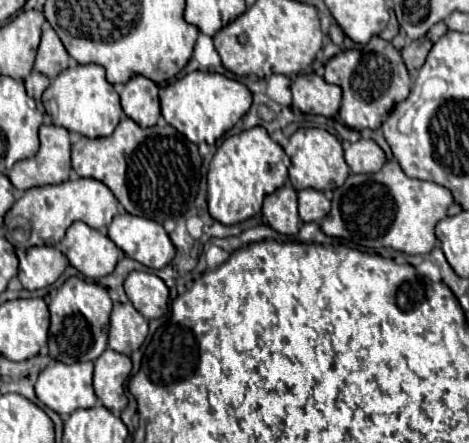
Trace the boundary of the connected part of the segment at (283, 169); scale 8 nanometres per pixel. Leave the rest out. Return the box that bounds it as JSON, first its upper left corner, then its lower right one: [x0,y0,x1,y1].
[207,126,291,224]

